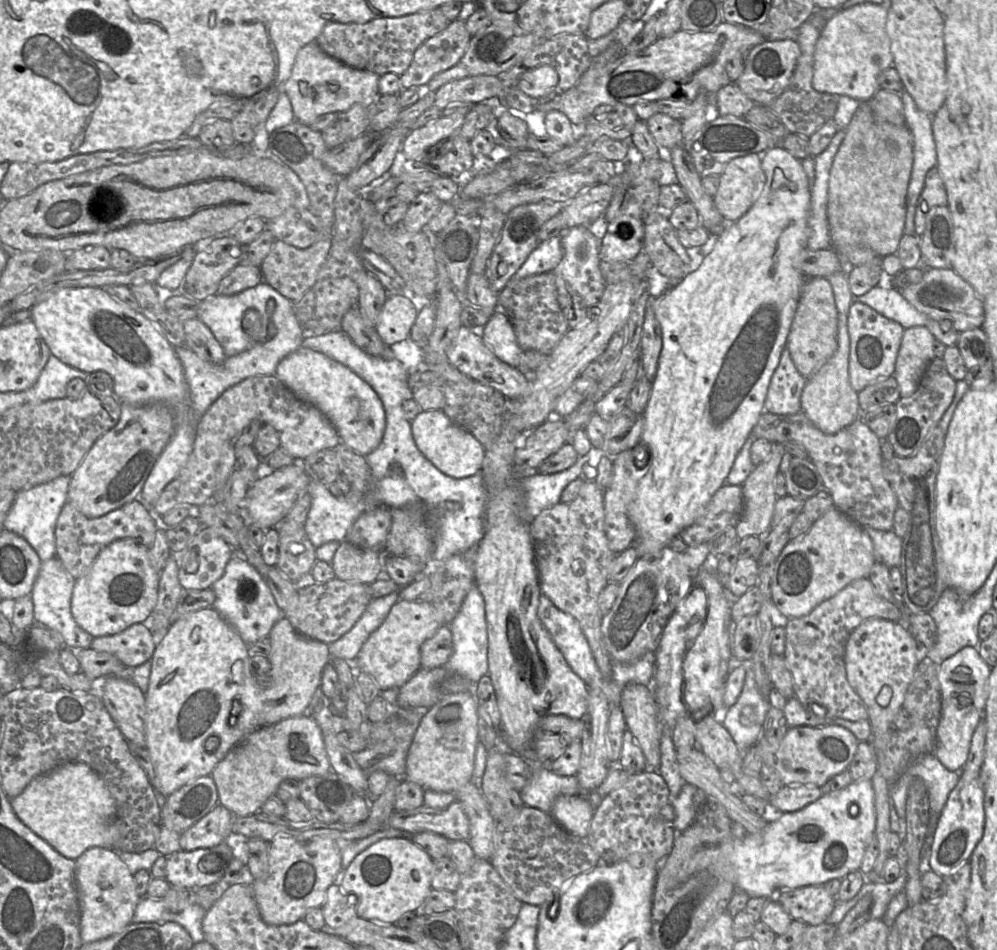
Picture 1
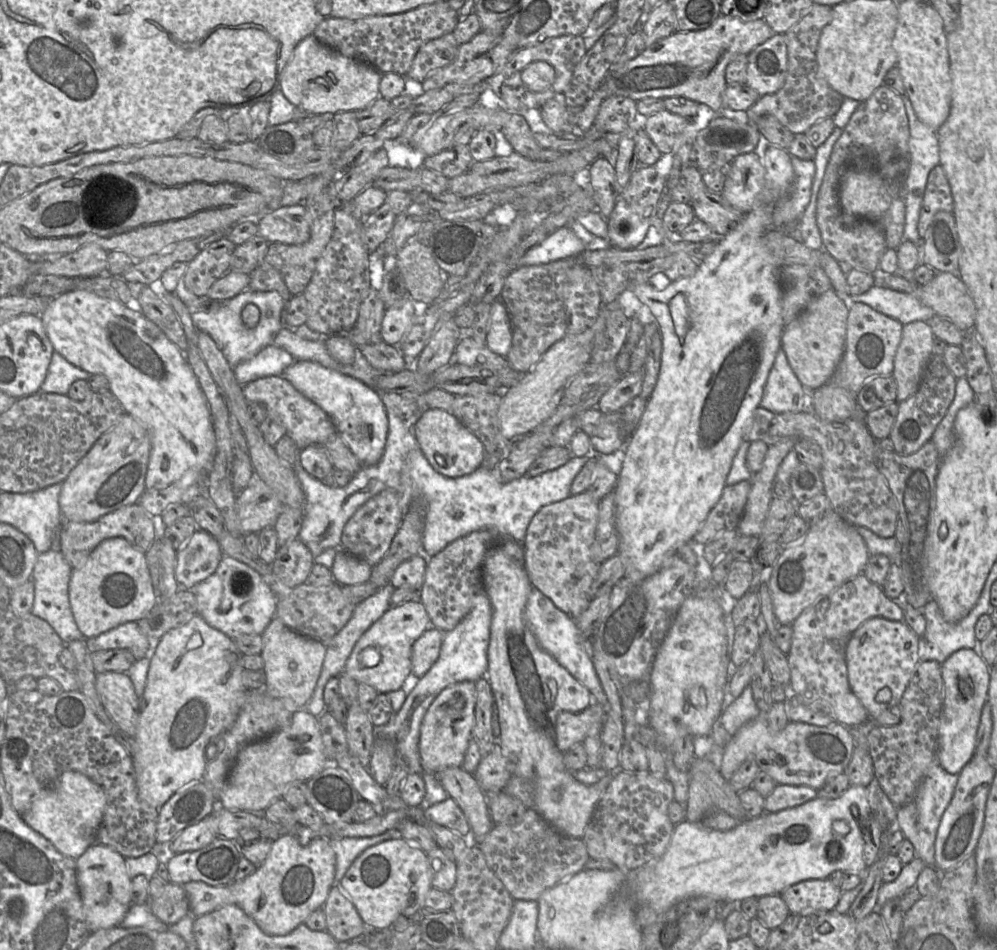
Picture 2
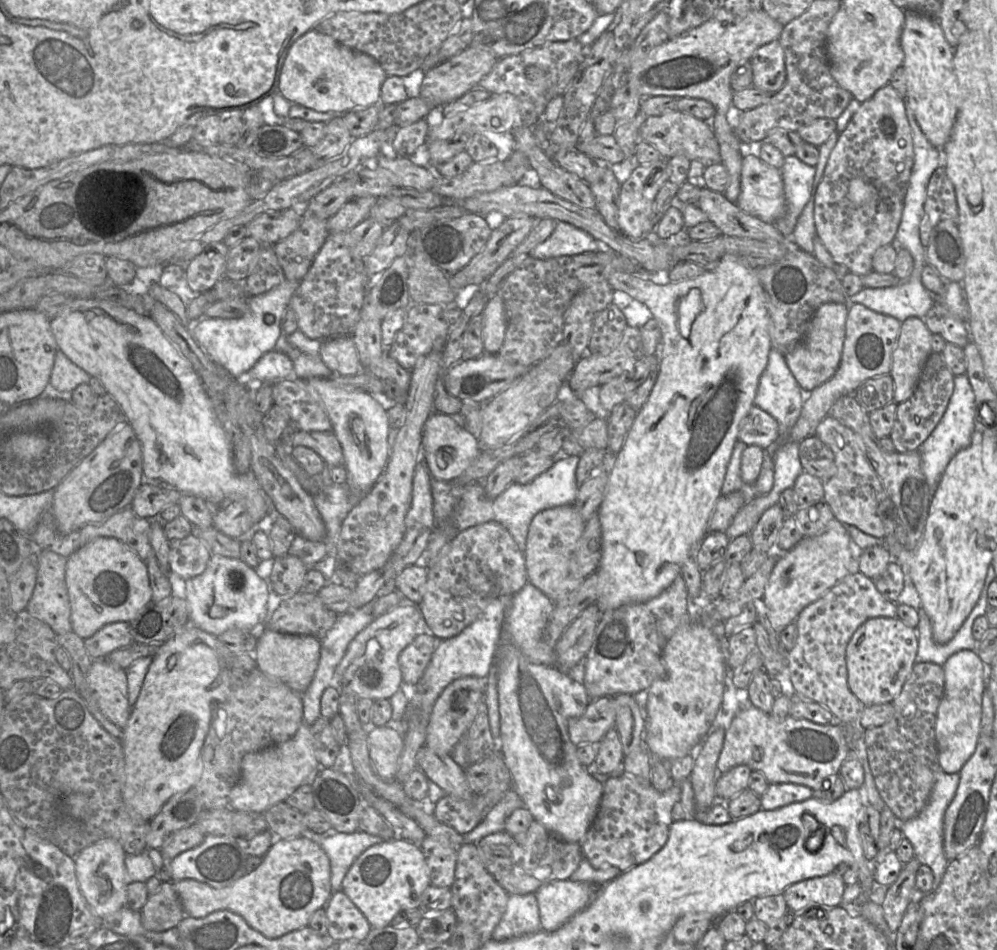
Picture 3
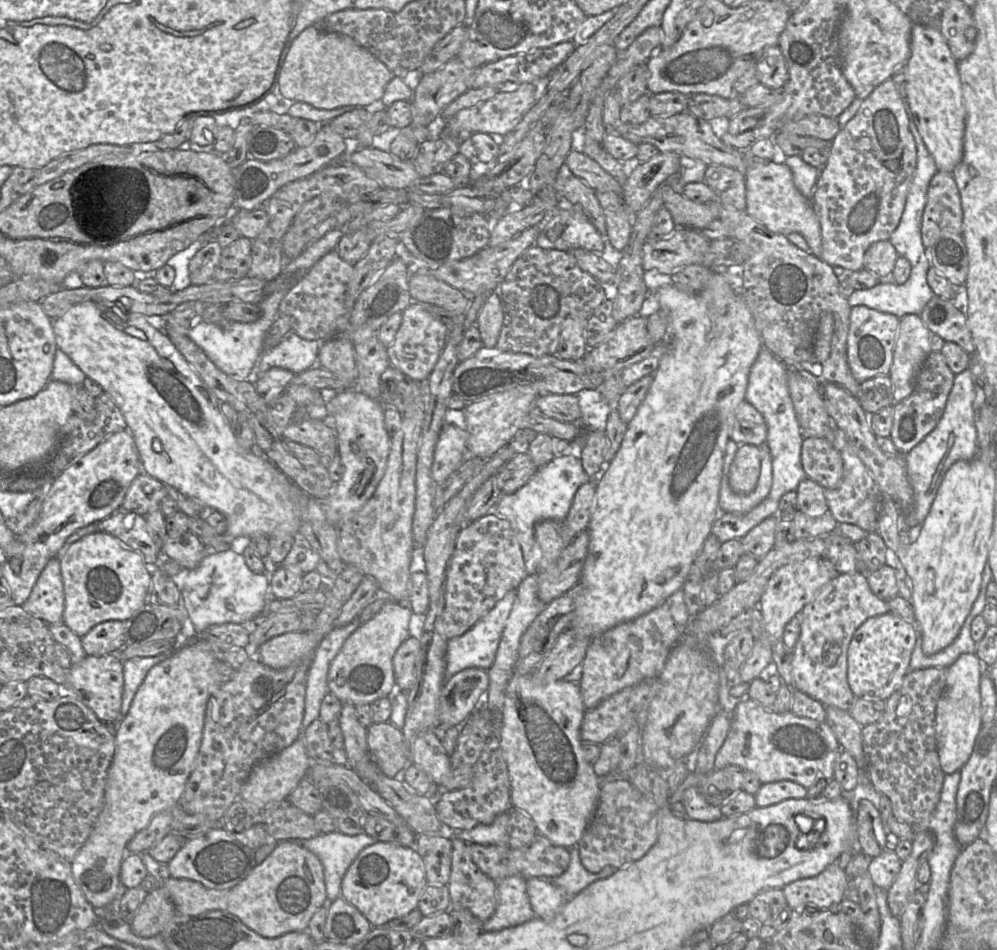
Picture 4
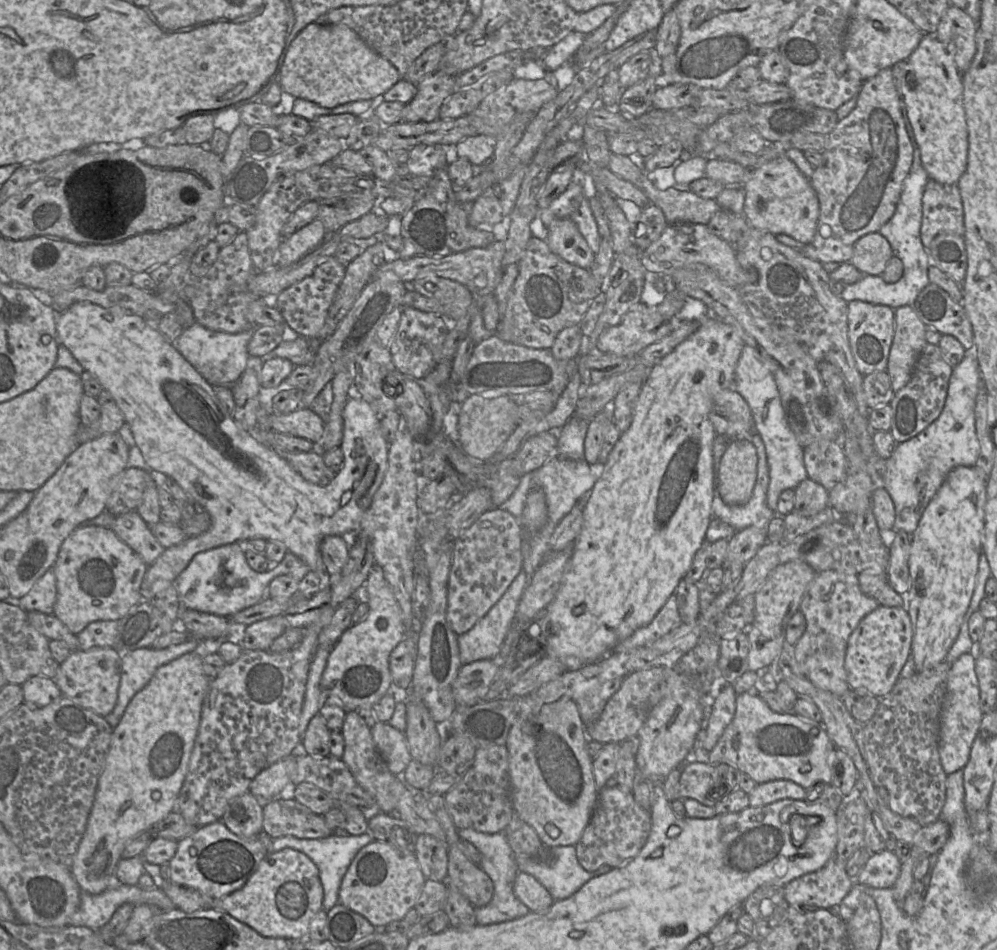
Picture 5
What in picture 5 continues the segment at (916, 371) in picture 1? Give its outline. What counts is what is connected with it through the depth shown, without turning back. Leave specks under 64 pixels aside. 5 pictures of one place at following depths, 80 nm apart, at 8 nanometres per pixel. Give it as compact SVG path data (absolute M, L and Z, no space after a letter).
M901 306L894 312L895 332L886 372L895 393L911 378L916 361L927 344L925 338L927 327L920 320L913 306Z

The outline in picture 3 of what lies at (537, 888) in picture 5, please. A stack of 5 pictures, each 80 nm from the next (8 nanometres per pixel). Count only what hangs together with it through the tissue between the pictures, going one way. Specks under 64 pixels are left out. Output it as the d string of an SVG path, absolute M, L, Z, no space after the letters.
M571 879L555 880L541 886L536 892L541 930L553 932L594 898L598 885Z

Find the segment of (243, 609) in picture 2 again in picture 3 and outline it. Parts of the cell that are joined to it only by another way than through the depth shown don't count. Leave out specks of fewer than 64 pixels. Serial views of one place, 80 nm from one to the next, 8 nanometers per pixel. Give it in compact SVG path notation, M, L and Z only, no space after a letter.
M212 554L203 573L186 580L186 597L191 623L219 636L231 628L257 631L268 619L273 602L265 580L241 558Z

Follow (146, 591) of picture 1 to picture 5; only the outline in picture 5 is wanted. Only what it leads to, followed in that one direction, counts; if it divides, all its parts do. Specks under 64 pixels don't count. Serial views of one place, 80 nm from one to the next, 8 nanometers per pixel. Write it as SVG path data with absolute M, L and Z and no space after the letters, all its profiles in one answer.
M94 525L79 526L63 541L52 567L57 588L53 614L76 636L91 622L119 621L132 607L143 600L141 585L148 566L111 528Z

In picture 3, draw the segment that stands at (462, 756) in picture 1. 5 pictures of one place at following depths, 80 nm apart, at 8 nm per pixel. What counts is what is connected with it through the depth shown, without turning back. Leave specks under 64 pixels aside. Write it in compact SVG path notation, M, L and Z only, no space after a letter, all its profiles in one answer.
M462 677L450 683L436 700L426 730L425 744L437 755L450 755L454 746L465 736L472 724L479 701L484 698L486 680L478 677Z

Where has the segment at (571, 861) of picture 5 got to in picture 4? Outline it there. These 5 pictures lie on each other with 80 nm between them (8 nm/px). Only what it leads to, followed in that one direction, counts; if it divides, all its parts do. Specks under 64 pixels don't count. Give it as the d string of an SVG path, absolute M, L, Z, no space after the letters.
M578 846L568 848L570 863L565 872L552 879L565 893L567 899L575 896L591 883L610 877L616 872L616 868L607 866L598 873L589 872L582 864Z

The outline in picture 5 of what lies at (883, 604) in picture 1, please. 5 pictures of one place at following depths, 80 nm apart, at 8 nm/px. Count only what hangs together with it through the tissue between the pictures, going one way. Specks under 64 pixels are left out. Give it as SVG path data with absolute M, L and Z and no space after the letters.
M837 571L816 573L799 606L806 620L806 628L793 647L800 671L813 685L839 698L847 693L850 686L844 660L848 638L862 618L878 606L875 598L861 591L857 575Z

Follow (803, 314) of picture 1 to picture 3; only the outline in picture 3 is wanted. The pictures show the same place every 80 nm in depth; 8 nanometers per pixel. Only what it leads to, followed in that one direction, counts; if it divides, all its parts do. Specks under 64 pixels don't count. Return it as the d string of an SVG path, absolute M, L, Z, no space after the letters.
M822 304L811 318L801 341L785 354L787 365L804 392L811 392L829 380L839 367L846 337L848 310L847 304Z

